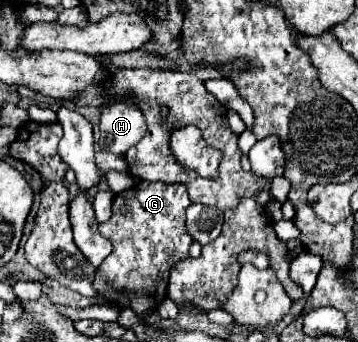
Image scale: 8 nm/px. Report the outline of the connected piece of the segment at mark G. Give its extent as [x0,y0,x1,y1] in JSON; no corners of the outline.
[97,181,193,307]

